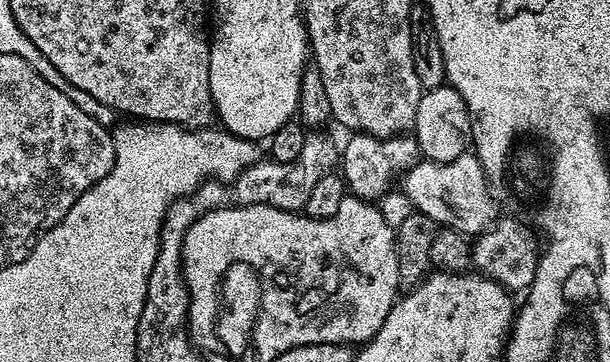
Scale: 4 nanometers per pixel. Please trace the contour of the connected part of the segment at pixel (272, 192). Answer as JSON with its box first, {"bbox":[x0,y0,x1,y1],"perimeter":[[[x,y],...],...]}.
{"bbox":[230,133,338,212],"perimeter":[[[324,133],[305,134],[302,153],[294,163],[278,163],[275,161],[261,161],[250,169],[246,169],[231,184],[230,190],[235,202],[239,205],[251,203],[269,203],[283,211],[299,212],[305,205],[310,193],[314,193],[314,185],[322,181],[324,175],[333,174],[334,166],[338,163],[338,147],[335,147]]]}

